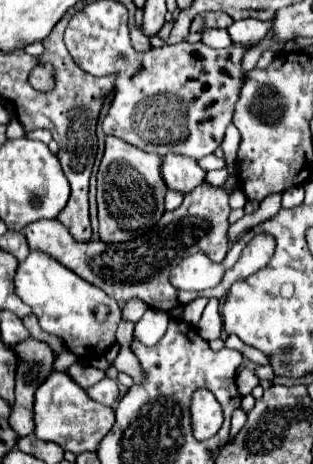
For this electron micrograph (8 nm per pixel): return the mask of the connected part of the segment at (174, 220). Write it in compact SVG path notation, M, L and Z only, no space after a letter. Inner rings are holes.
M202 182L194 192L184 196L180 208L164 212L160 222L138 240L122 244L104 244L104 242L76 242L68 228L58 220L38 220L24 228L30 250L40 250L58 260L62 266L70 268L82 280L98 286L116 302L126 302L130 298L144 300L150 308L172 310L178 306L178 290L172 290L168 282L170 268L184 256L192 252L202 252L214 262L222 262L230 244L228 244L228 192L214 188L210 182Z

